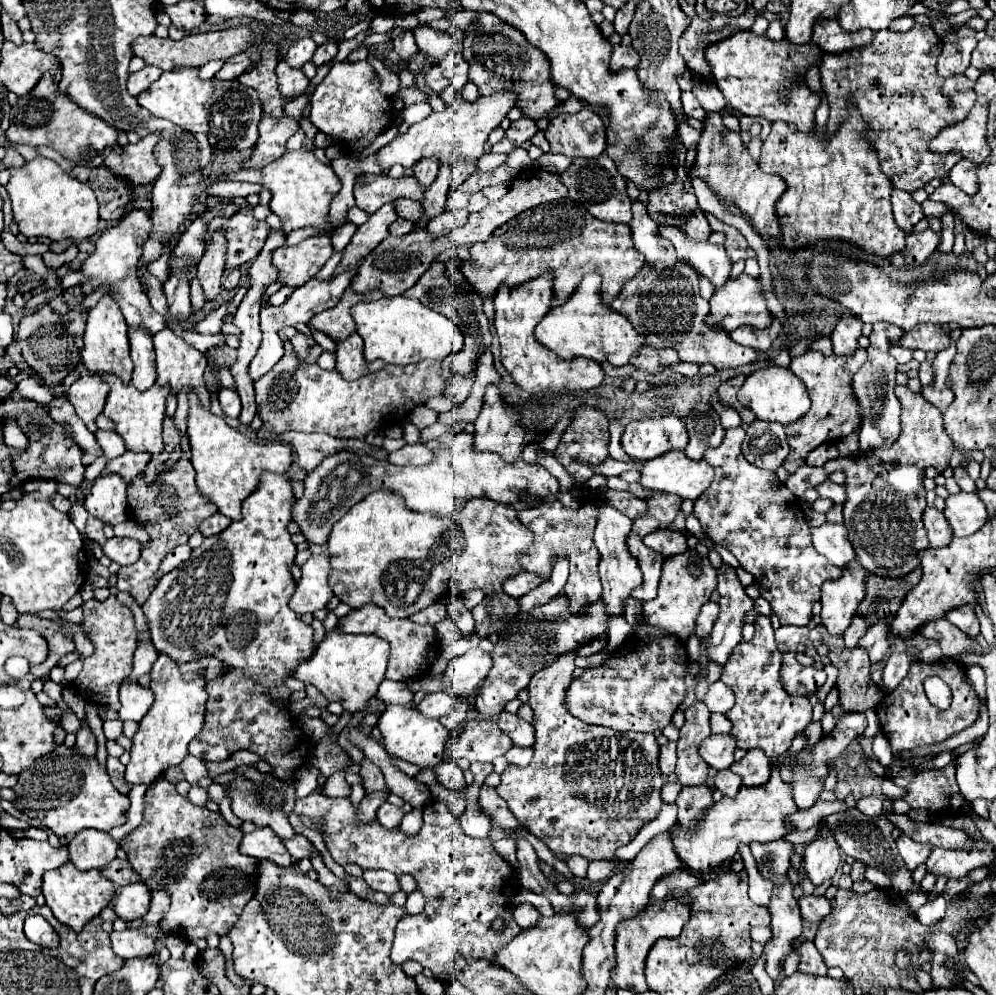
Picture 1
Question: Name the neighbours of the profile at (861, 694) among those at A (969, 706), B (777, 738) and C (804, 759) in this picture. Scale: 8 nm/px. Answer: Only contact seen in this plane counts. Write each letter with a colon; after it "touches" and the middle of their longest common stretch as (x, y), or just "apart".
A: touches (880, 701)
B: apart
C: touches (854, 711)

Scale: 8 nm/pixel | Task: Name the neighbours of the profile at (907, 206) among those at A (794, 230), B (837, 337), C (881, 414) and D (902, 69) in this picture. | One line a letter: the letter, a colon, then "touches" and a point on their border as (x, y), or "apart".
A: touches (895, 214)
B: apart
C: apart
D: touches (902, 189)

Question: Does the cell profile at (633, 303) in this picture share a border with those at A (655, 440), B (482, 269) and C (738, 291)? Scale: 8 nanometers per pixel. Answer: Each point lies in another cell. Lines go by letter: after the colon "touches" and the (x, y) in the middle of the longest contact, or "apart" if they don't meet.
A: apart
B: touches (626, 283)
C: touches (714, 325)

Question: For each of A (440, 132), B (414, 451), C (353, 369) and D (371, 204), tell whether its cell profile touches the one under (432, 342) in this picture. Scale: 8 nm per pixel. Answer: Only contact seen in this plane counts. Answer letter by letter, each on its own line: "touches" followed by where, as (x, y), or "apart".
A: apart
B: apart
C: touches (362, 350)
D: apart

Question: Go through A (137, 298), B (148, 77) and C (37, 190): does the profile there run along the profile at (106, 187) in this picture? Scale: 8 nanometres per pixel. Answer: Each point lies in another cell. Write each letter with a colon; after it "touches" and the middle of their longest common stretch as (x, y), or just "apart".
A: touches (127, 212)
B: apart
C: touches (91, 189)

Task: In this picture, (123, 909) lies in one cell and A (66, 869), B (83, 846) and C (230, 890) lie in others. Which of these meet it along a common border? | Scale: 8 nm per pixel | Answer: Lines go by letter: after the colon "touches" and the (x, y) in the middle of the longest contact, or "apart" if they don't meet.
A: touches (113, 896)
B: apart
C: touches (145, 885)

